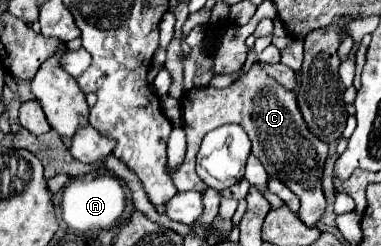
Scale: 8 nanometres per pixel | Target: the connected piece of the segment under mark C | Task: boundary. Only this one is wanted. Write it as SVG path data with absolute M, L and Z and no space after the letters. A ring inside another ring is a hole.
M251 66L251 70L233 82L231 86L217 90L217 88L193 88L187 90L181 98L181 110L183 110L183 130L187 134L187 152L183 158L183 164L177 166L177 170L171 170L167 166L167 174L171 176L175 188L179 192L197 190L203 192L207 186L195 172L195 156L199 150L199 142L203 136L224 124L239 124L247 132L253 148L251 152L263 162L267 174L271 178L279 178L285 182L301 200L299 218L307 226L317 226L317 222L323 218L327 200L323 196L321 188L321 174L323 164L327 158L327 144L311 134L307 128L301 110L295 100L295 92L283 90L279 84L271 82L259 66Z

